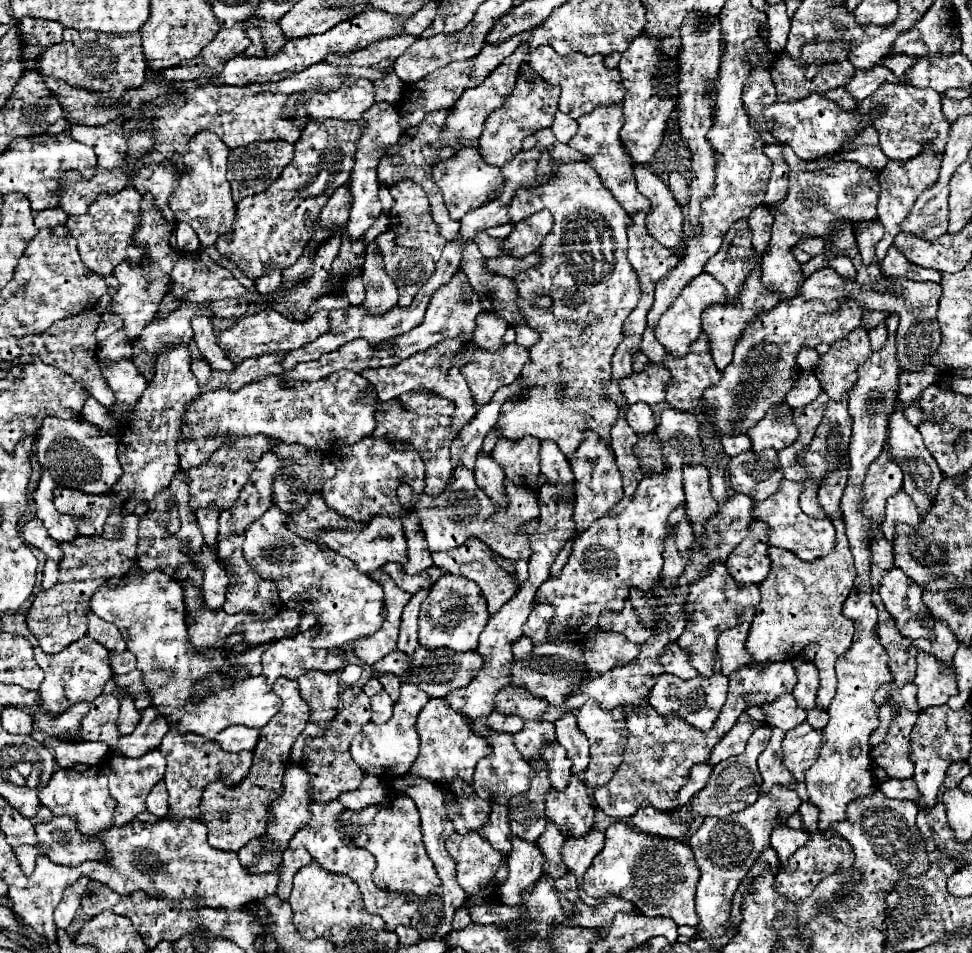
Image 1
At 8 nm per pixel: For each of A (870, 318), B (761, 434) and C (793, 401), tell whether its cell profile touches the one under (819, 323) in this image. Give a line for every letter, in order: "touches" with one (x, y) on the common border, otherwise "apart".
A: touches (860, 318)
B: touches (763, 416)
C: touches (792, 385)

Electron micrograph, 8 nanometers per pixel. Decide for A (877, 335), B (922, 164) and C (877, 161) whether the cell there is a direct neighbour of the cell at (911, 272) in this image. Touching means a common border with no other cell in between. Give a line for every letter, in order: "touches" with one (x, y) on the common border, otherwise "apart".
A: apart
B: touches (886, 253)
C: apart

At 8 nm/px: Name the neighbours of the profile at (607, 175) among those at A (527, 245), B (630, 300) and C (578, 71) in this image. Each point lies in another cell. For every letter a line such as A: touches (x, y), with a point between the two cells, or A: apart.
A: apart
B: touches (608, 189)
C: touches (599, 107)

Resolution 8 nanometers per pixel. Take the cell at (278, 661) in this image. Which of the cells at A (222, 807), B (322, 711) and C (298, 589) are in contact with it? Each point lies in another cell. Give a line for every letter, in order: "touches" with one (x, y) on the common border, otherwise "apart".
A: touches (284, 676)
B: touches (316, 669)
C: touches (322, 648)

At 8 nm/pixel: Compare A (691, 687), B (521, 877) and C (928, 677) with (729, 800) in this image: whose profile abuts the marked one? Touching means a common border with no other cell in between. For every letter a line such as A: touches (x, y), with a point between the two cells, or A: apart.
A: apart
B: apart
C: apart

